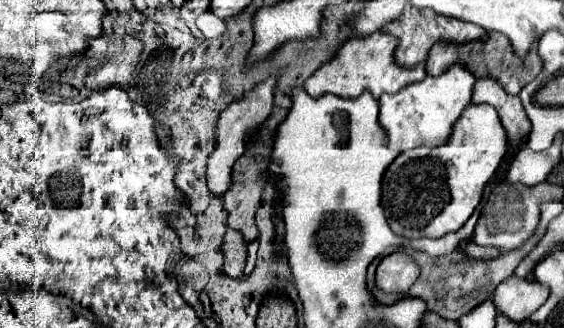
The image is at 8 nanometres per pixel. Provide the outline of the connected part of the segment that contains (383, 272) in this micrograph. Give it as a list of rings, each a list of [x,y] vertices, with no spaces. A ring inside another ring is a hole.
[[[394,252],[376,268],[376,286],[386,294],[406,294],[414,284],[420,268],[416,268],[414,260],[402,252]]]

